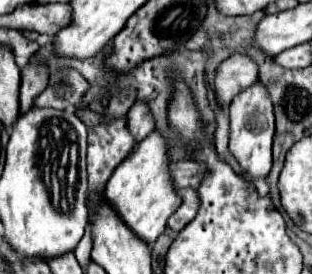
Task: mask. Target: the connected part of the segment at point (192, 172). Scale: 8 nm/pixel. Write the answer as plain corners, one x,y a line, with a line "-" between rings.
181,160
169,164
169,176
173,182
173,188
197,188
201,182
203,170
193,160

